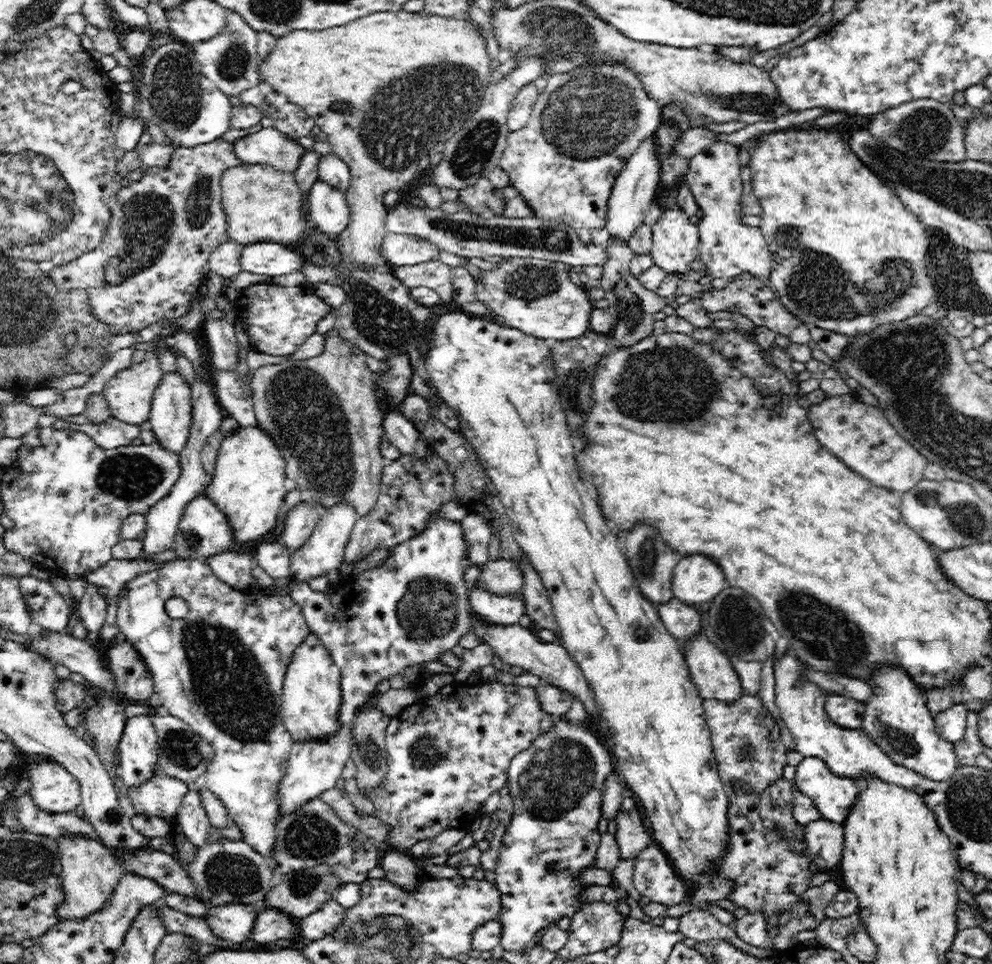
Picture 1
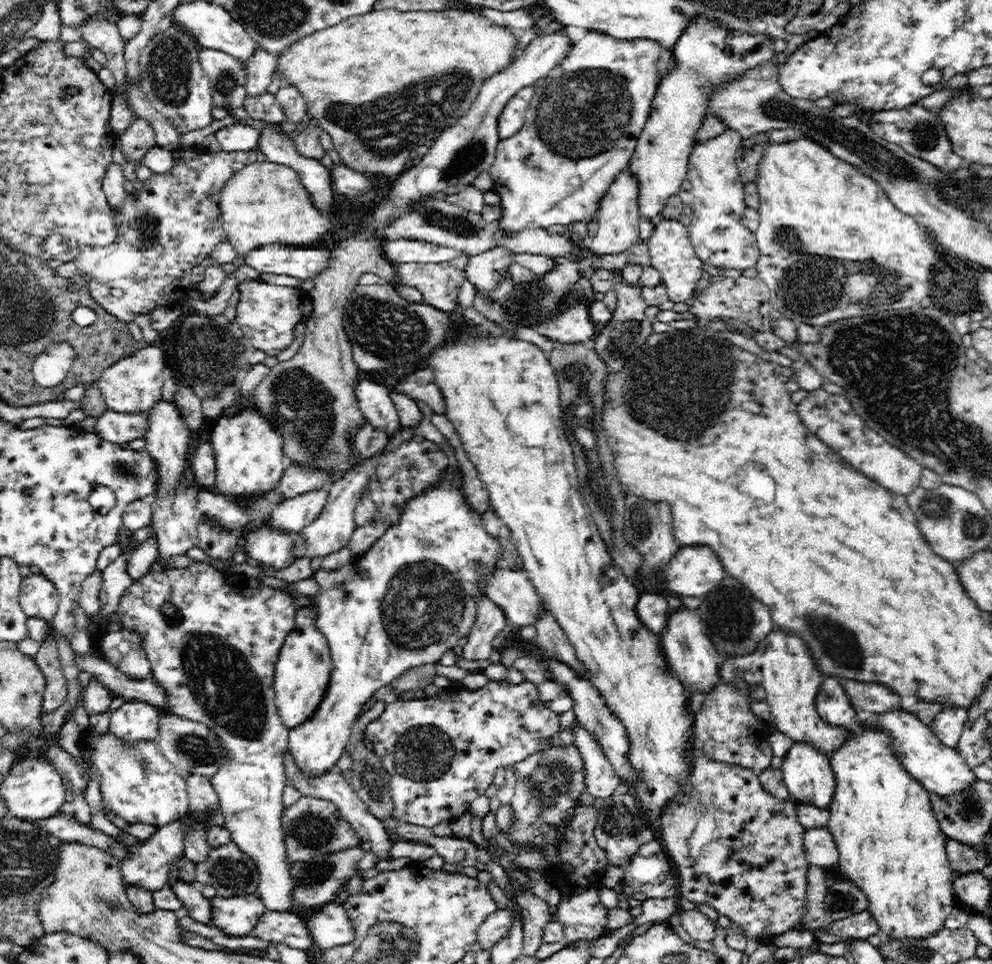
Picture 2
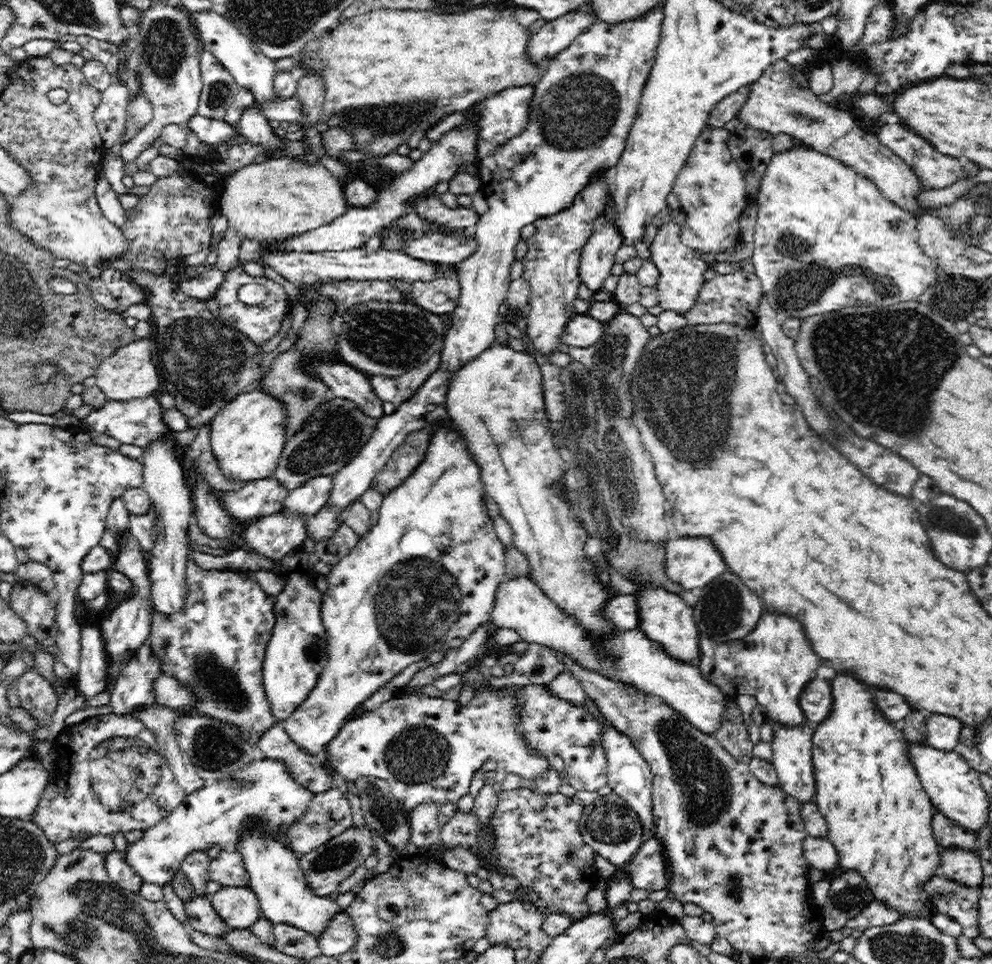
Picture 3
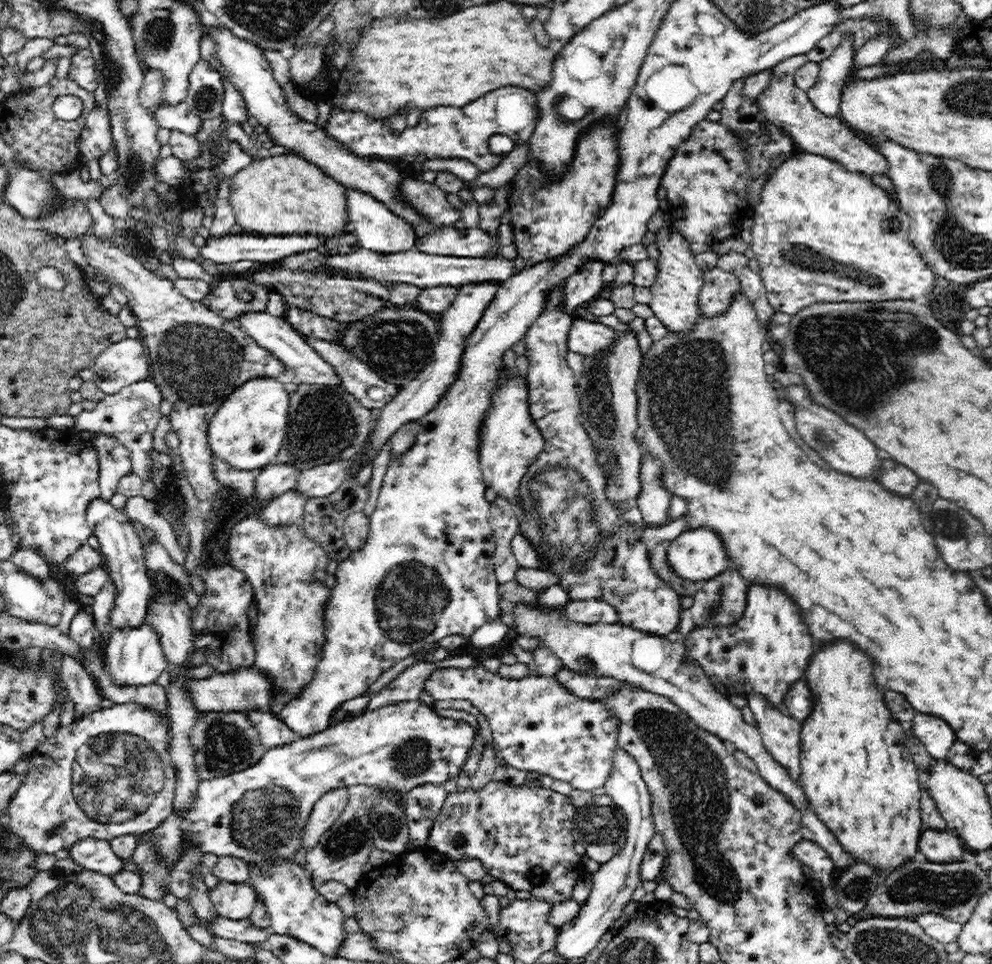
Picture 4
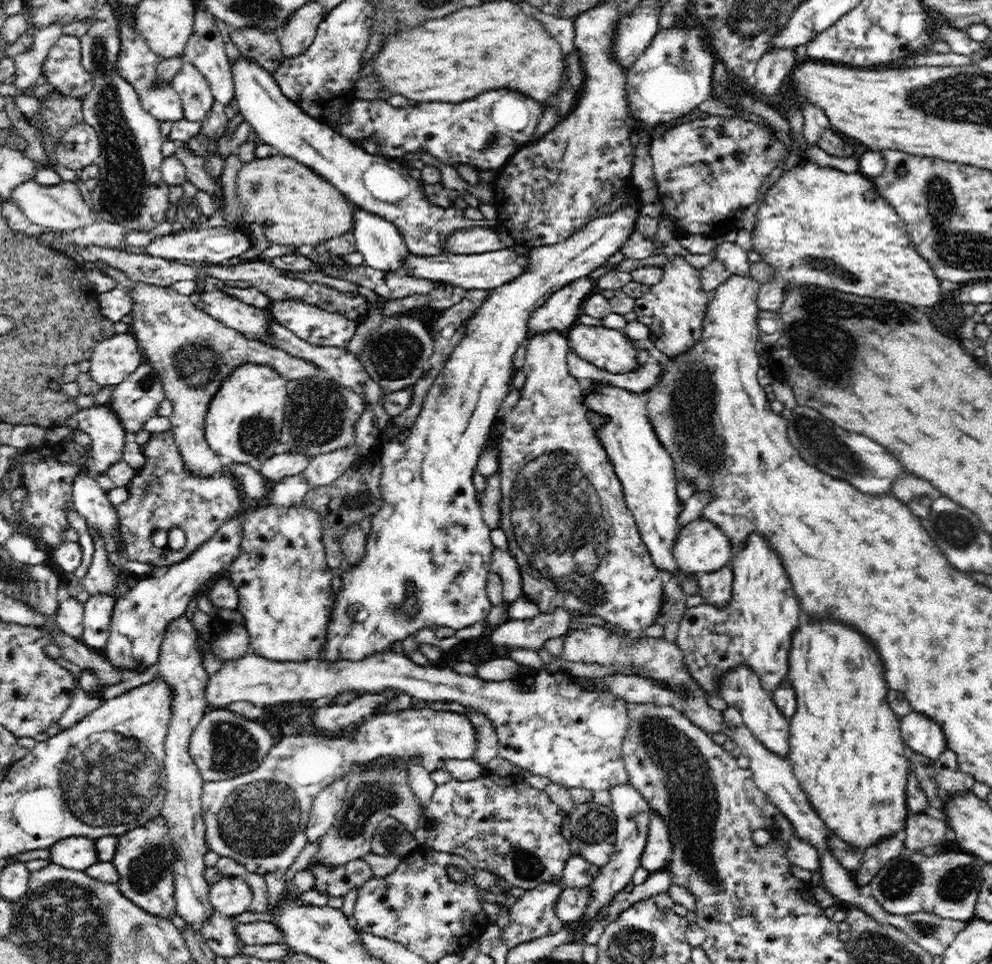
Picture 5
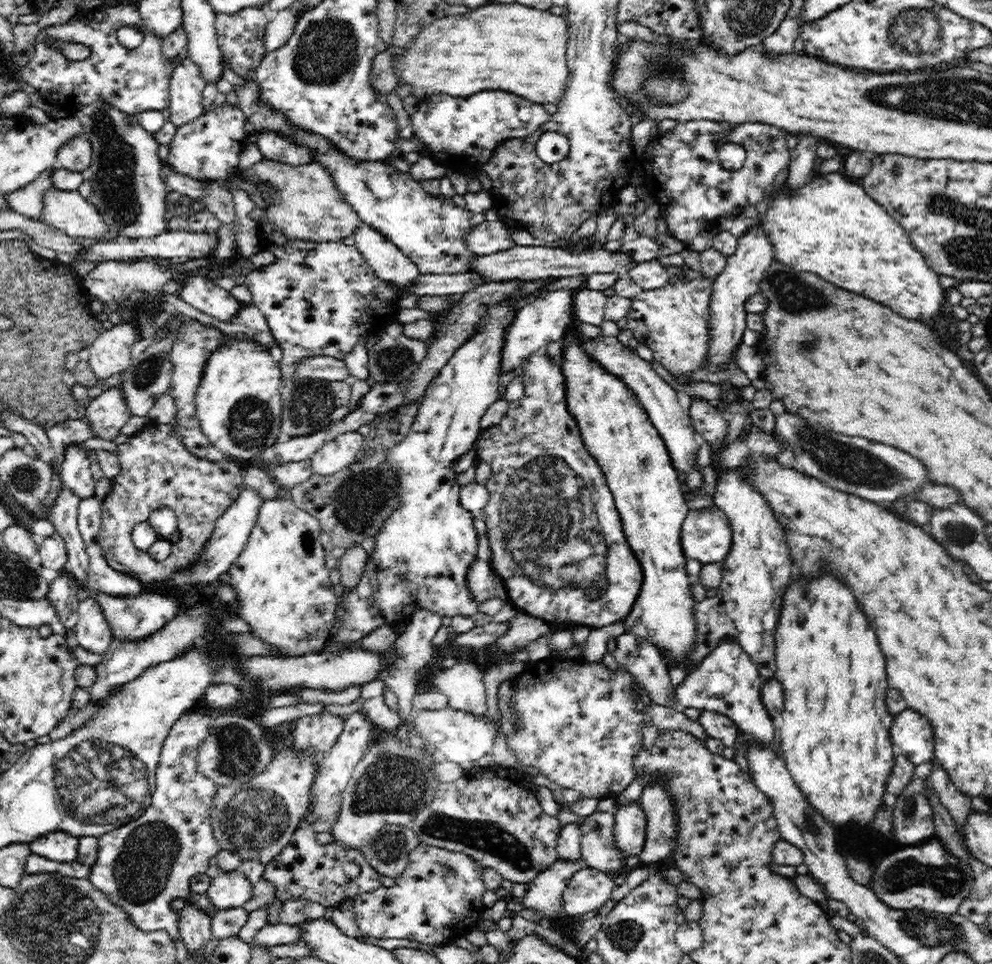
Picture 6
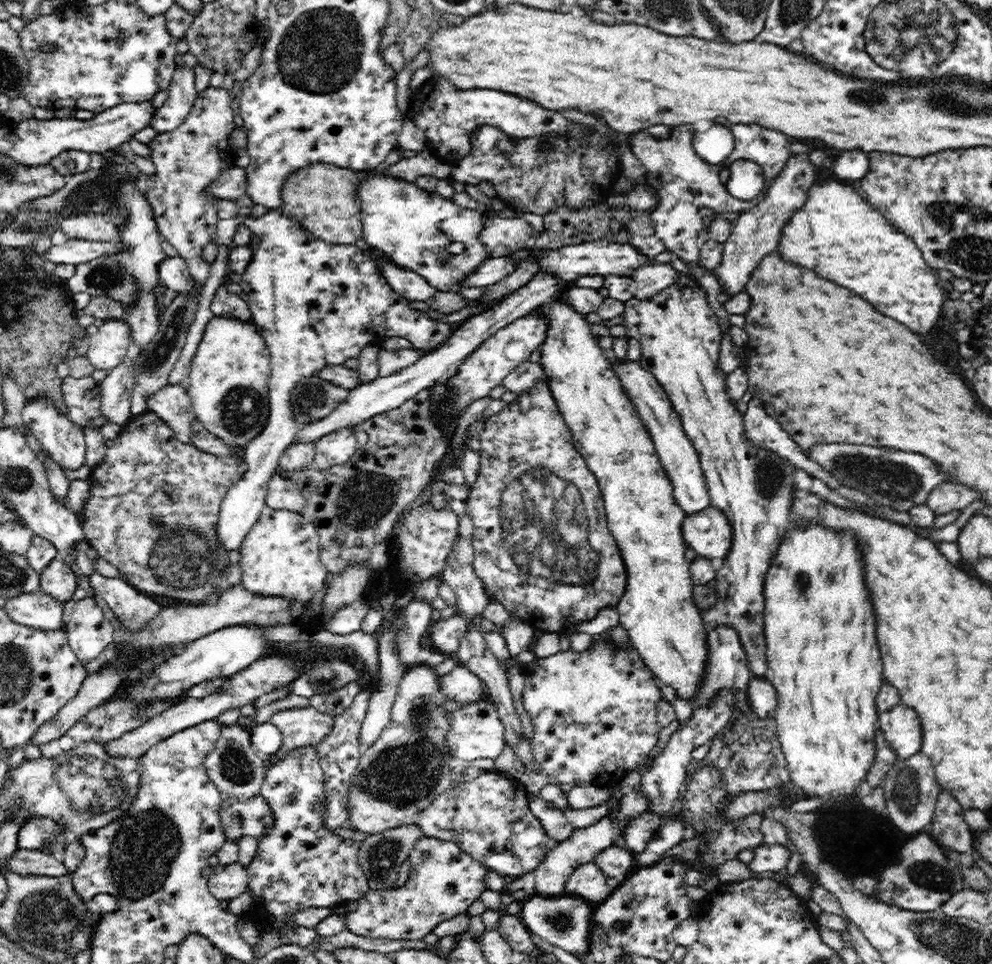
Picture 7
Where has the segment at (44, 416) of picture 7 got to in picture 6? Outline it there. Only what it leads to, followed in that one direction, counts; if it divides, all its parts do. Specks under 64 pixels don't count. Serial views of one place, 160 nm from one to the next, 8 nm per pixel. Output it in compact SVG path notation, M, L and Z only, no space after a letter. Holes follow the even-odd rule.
M78 443L65 446L64 460L59 472L63 486L78 495L78 499L95 495L89 457L88 450L80 447Z

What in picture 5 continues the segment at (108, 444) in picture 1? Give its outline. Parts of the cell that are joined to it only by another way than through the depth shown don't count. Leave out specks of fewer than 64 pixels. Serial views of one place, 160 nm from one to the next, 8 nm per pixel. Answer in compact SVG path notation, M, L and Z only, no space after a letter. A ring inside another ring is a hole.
M146 360L123 381L114 388L108 407L122 423L126 434L132 436L142 431L143 424L157 415L165 393L158 374Z

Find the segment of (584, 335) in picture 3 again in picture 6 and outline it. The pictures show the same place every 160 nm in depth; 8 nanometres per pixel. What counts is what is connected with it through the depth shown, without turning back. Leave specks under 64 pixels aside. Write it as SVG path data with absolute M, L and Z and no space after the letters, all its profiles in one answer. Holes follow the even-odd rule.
M606 336L604 342L592 342L590 350L604 364L603 370L620 378L626 387L634 392L635 397L648 413L649 419L657 427L657 432L660 433L662 440L665 441L665 447L669 456L672 457L673 467L677 469L678 473L684 474L684 482L681 484L685 491L696 490L702 484L702 473L700 469L696 468L696 454L698 454L701 442L686 408L678 402L676 390L652 369L650 361L639 357L636 351L622 343L620 339L616 340L616 338Z

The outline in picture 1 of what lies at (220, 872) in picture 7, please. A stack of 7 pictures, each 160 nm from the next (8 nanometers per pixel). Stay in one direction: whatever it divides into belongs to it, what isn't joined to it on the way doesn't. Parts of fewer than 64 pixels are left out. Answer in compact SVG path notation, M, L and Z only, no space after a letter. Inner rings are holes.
M222 904L210 908L205 919L212 934L242 947L251 936L256 916L263 907L263 904Z

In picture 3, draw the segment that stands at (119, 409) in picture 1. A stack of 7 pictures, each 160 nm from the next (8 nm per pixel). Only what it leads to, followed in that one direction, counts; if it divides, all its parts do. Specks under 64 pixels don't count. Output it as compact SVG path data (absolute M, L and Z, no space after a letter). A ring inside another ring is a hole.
M138 339L117 348L112 356L104 358L95 371L96 386L107 400L128 403L130 400L149 399L160 392L161 379L152 362L148 340Z

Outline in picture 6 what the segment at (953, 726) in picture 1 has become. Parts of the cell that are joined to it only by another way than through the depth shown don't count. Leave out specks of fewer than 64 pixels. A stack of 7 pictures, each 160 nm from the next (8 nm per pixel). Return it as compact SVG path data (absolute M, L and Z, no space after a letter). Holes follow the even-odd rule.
M906 709L893 715L890 737L896 754L914 762L914 765L934 761L934 731L927 718L918 711Z

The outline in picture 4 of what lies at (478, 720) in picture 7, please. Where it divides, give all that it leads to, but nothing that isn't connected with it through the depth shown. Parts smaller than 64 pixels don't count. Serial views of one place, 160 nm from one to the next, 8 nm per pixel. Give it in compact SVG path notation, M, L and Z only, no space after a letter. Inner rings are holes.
M418 699L352 715L321 734L308 739L299 737L292 744L267 750L264 757L251 768L231 776L198 782L194 802L182 812L172 812L147 834L147 850L153 858L158 859L158 863L164 865L168 875L177 870L188 850L219 857L235 856L247 864L260 864L264 859L276 862L278 857L295 860L296 852L303 847L300 840L302 828L306 826L316 802L326 792L352 785L372 785L401 796L421 784L442 785L448 780L457 781L472 750L475 736L476 732L468 722L442 717L434 711L434 705L422 704Z

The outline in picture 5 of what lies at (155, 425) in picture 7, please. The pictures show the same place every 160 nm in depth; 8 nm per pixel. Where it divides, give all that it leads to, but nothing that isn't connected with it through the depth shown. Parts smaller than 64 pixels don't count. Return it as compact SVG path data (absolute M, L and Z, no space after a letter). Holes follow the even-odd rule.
M170 429L152 433L150 440L140 445L140 448L146 457L146 464L136 469L132 480L129 480L126 486L128 499L115 506L119 520L118 533L123 543L113 556L118 563L136 560L152 564L160 572L186 559L212 538L228 519L234 517L240 506L240 494L233 477L226 470L212 478L197 478L190 474ZM173 528L184 530L186 544L177 551L166 547L163 556L163 548L157 548L151 543L152 536L160 529L170 532Z

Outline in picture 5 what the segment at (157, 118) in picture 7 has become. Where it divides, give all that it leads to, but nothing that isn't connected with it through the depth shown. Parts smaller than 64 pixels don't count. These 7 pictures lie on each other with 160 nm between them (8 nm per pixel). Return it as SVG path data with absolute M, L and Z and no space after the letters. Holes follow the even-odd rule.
M185 57L180 72L172 78L172 88L181 96L185 119L200 123L215 101L206 77Z

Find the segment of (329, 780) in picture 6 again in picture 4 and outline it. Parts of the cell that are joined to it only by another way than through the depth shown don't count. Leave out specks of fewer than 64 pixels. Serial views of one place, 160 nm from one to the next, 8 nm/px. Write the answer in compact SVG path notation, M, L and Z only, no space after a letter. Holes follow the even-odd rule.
M347 787L336 788L326 792L313 807L306 826L302 828L300 840L307 850L318 844L321 836L337 822L348 804Z

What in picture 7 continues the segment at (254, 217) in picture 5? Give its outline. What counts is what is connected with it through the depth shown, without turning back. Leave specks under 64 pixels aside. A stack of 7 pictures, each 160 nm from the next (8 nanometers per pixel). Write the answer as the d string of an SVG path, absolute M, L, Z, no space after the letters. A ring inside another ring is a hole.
M314 163L296 169L296 172L290 173L283 181L282 204L279 210L282 211L282 214L294 219L299 226L304 227L315 239L332 244L355 244L357 240L363 238L361 212L357 198L357 184L360 175L360 171L324 163Z

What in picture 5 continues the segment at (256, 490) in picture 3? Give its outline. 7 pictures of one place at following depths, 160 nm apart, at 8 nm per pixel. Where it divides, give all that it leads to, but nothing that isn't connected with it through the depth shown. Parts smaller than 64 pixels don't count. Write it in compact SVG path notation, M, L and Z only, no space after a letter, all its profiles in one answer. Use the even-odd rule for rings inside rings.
M290 451L287 453L277 452L265 461L257 463L257 469L272 486L285 476L302 473L311 459L300 454L290 454Z

